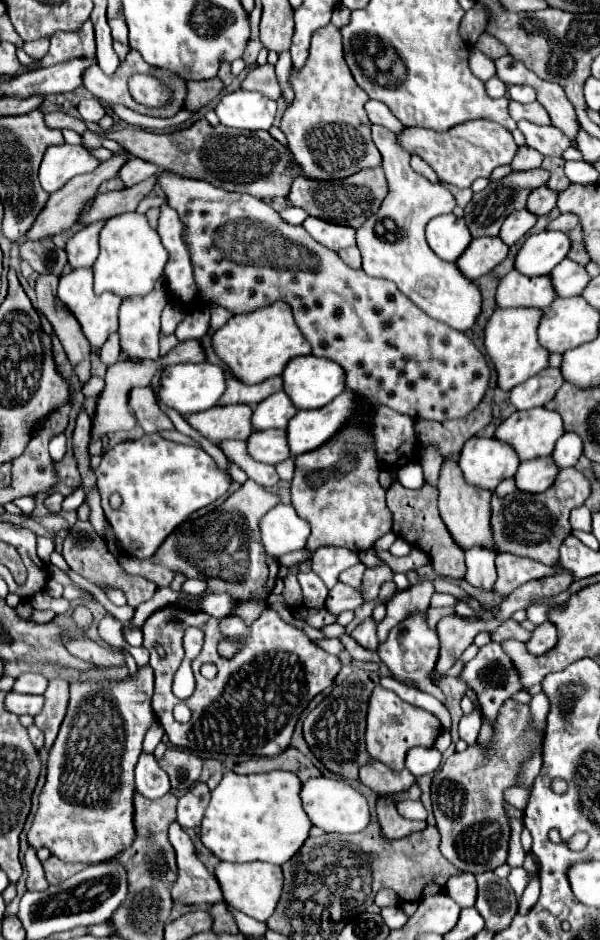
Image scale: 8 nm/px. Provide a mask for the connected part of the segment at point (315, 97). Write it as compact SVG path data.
M328 24L314 32L306 64L300 70L296 68L290 70L290 86L296 92L296 98L286 108L280 128L284 130L288 138L288 148L292 148L292 156L302 166L304 176L316 180L334 180L334 178L346 178L364 168L380 166L382 158L370 138L370 120L364 110L364 104L368 102L368 94L360 90L354 76L350 74L350 68L344 62L340 30L334 24Z

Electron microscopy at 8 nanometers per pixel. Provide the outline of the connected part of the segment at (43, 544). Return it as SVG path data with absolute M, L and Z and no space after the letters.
M38 538L38 554L46 564L50 562L52 552L54 552L54 542L50 538Z

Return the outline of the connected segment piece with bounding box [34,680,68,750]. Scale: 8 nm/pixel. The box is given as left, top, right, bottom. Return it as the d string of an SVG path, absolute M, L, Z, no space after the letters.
M50 680L48 690L44 692L44 708L40 710L40 714L34 716L34 724L44 732L46 740L44 740L44 748L50 750L58 728L64 720L66 714L66 704L68 704L68 690L66 690L66 682L64 680Z

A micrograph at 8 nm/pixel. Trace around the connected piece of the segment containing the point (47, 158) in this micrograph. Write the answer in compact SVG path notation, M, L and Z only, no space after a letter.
M50 146L40 164L40 184L46 192L56 192L70 178L96 170L102 160L94 158L82 146Z

